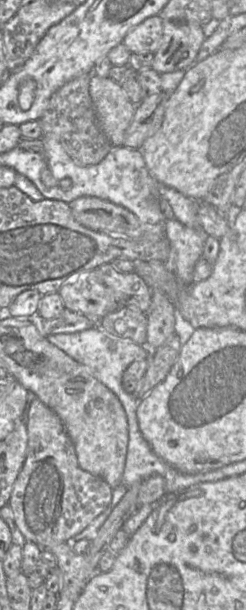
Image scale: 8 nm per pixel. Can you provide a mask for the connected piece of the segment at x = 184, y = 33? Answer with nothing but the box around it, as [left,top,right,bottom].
[151,20,206,74]

